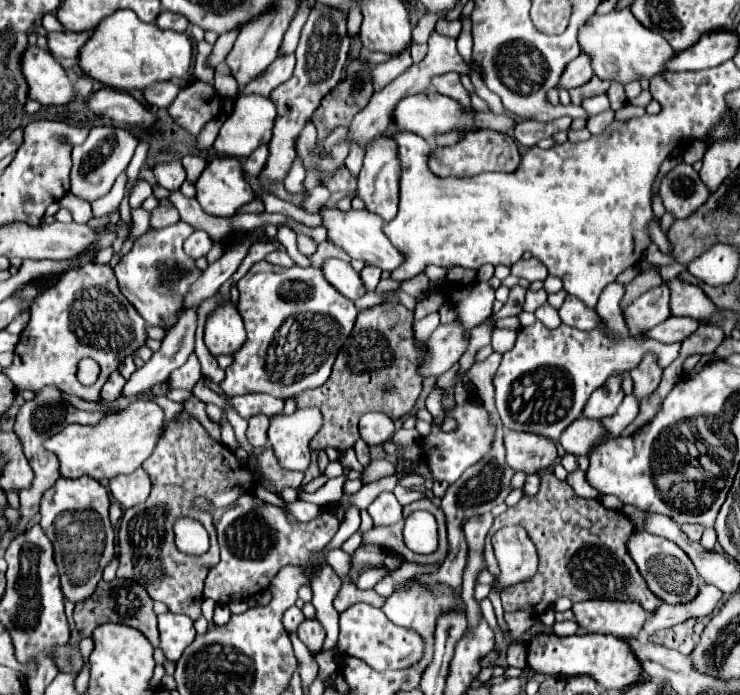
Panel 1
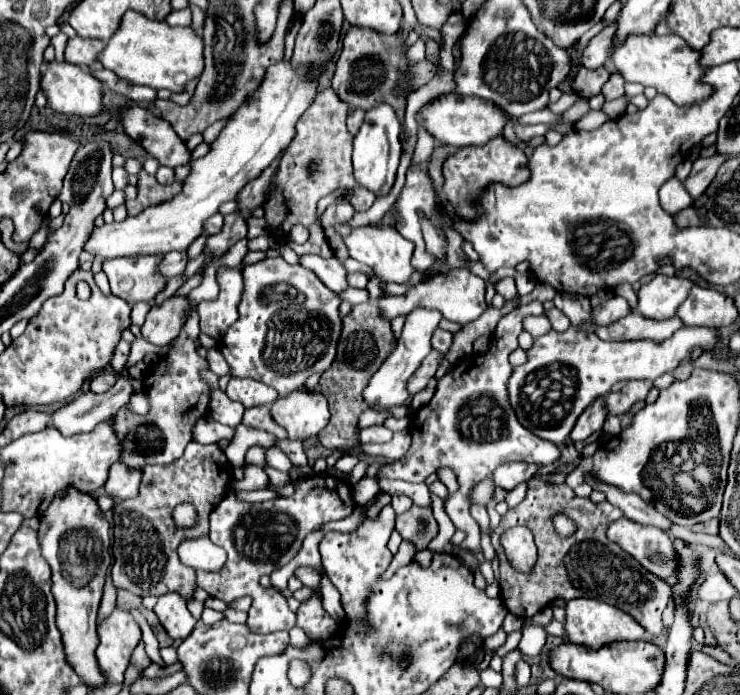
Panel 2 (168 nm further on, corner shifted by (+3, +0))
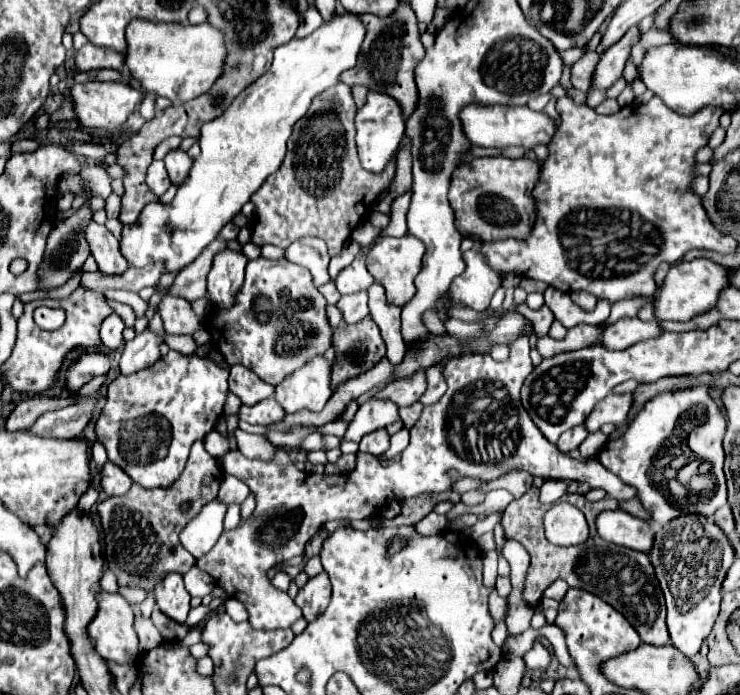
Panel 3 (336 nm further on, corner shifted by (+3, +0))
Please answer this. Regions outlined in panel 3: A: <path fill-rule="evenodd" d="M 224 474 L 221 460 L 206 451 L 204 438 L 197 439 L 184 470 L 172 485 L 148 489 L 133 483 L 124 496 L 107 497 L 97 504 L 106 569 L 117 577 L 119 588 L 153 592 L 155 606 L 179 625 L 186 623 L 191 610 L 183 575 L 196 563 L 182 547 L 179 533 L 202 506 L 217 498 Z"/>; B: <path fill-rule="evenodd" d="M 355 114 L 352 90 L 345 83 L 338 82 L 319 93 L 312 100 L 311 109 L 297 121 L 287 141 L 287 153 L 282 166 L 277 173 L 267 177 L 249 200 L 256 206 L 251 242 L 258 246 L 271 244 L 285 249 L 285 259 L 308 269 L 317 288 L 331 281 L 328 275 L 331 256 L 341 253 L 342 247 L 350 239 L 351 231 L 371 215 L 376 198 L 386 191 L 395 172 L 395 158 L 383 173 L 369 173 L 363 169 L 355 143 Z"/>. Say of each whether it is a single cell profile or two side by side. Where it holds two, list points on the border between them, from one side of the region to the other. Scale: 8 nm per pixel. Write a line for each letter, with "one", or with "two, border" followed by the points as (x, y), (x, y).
A: two, border (182, 576), (179, 573), (170, 572), (153, 589), (153, 592)
B: two, border (286, 249), (299, 238), (316, 236), (324, 241), (327, 253), (330, 256)

